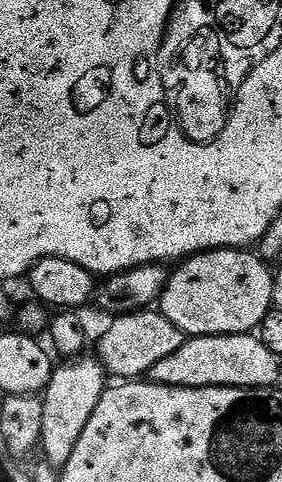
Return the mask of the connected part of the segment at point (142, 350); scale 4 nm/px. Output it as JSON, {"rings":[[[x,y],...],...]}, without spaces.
{"rings":[[[154,308],[123,314],[111,322],[114,323],[103,332],[98,342],[96,357],[102,363],[103,370],[114,380],[138,380],[149,375],[160,360],[172,356],[172,352],[176,352],[184,341],[182,330]]]}

